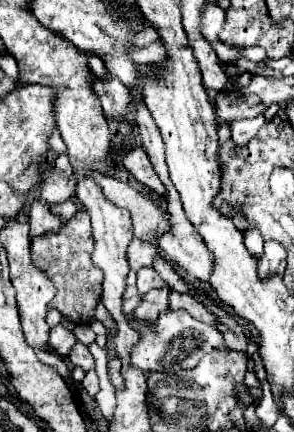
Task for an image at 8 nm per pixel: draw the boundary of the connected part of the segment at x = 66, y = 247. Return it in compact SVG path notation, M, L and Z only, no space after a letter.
M78 211L74 219L62 225L58 235L44 235L32 241L32 263L48 275L48 279L56 287L56 297L50 301L52 309L58 309L66 319L72 323L92 323L96 303L100 301L102 293L102 271L92 263L92 227L86 211Z

